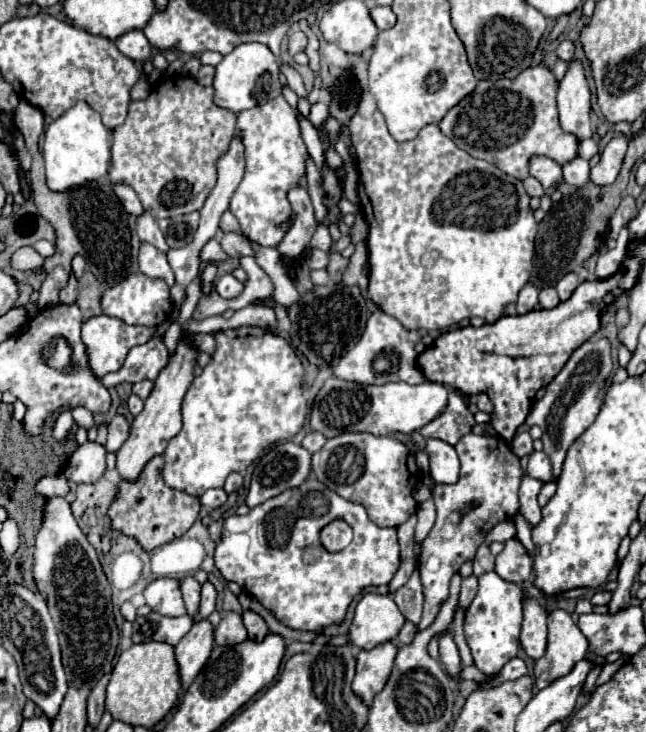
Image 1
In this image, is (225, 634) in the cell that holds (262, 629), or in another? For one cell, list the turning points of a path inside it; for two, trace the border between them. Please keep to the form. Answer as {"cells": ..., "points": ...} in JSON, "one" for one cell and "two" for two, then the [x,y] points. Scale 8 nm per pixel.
{"cells":"two","points":[[242,615],[243,623],[247,630],[248,639]]}

